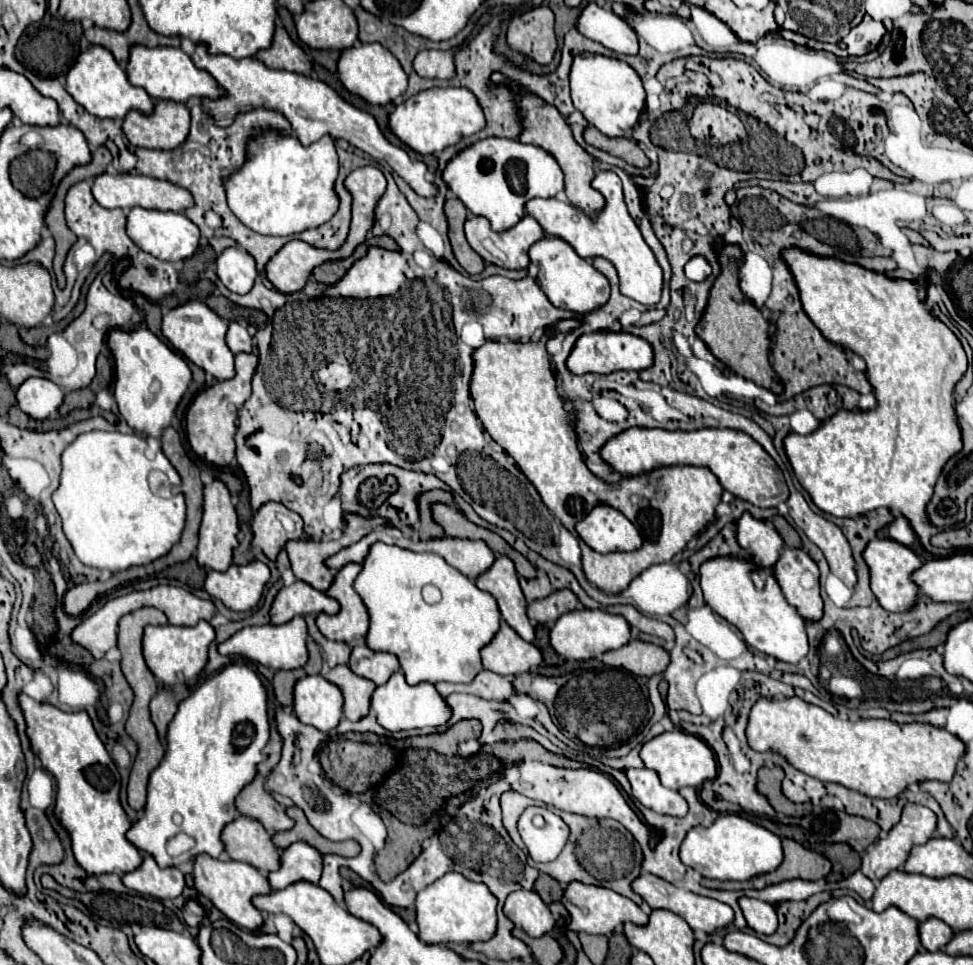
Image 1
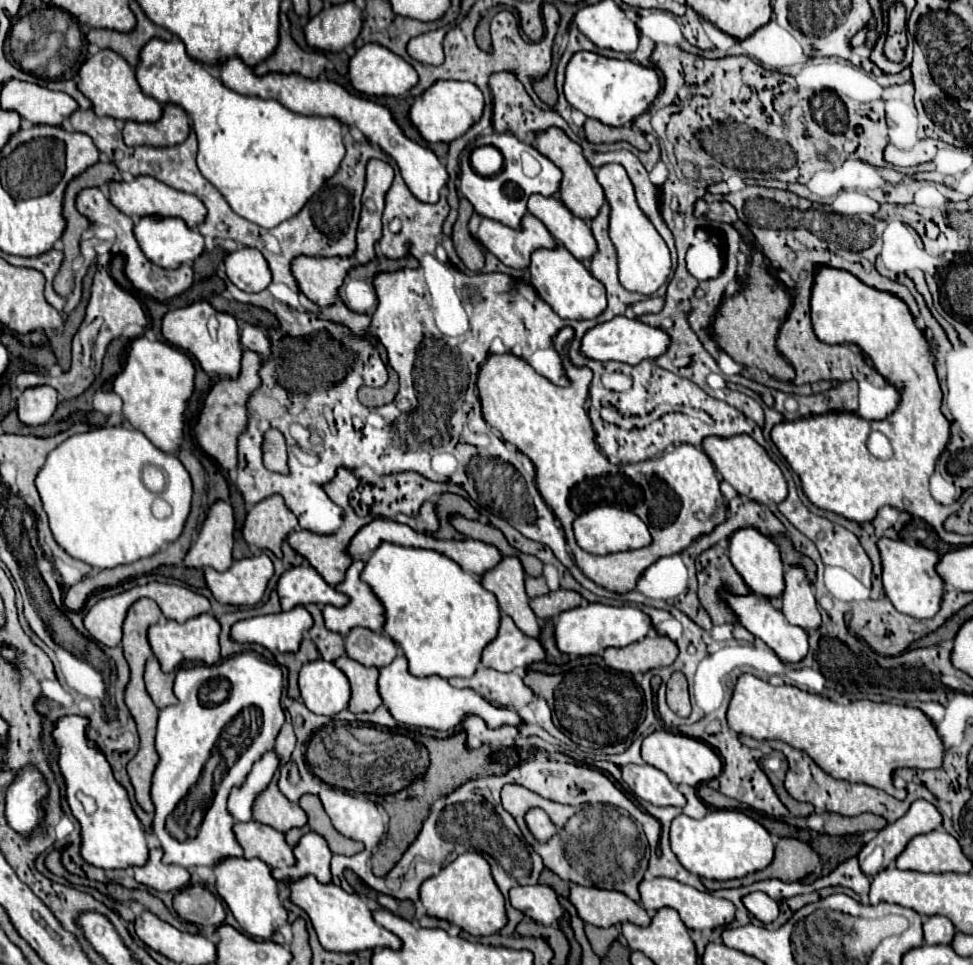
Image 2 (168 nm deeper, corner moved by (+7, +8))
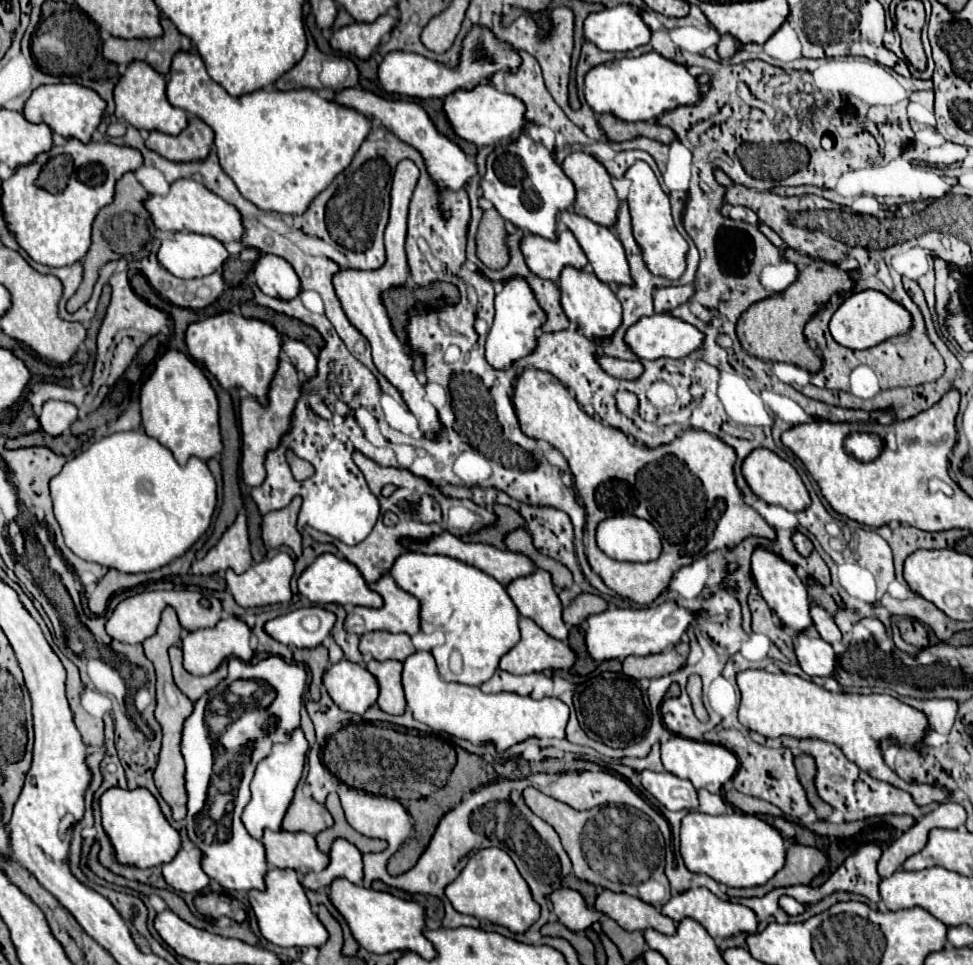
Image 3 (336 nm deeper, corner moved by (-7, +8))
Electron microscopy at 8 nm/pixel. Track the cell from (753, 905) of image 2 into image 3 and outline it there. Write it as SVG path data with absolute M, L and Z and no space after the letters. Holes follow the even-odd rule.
M780 897L780 909L784 909L788 915L800 915L804 911L804 905L798 903L794 897Z

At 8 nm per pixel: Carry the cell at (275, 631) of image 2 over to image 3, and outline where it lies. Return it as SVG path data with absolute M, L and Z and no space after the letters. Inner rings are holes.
M302 607L302 609L296 609L296 611L290 611L286 615L280 615L272 621L268 621L264 625L264 631L284 643L284 645L292 645L292 647L306 647L306 649L314 649L316 645L320 645L324 641L324 637L332 631L334 627L334 621L336 621L336 615L322 609L322 607ZM304 615L318 615L320 617L320 627L316 631L306 631L300 621Z

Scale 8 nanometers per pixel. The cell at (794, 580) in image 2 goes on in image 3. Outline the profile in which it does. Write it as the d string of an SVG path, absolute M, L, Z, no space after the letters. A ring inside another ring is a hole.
M810 603L810 615L812 615L812 623L814 623L814 629L820 633L820 637L828 643L838 643L842 639L840 635L840 629L838 625L834 623L834 619L826 613L824 607L816 605L816 603Z

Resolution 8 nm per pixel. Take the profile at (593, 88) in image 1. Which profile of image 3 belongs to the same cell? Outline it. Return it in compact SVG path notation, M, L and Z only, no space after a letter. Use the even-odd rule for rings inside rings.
M646 53L592 67L584 79L584 97L596 113L612 113L622 121L650 121L674 107L694 105L700 93L696 77L684 65L664 59L658 53Z

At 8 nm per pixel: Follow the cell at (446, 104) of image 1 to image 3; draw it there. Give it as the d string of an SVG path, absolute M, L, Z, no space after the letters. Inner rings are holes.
M476 85L474 89L458 89L456 93L450 93L444 99L444 113L450 121L452 131L476 147L496 145L496 143L510 143L518 139L520 131L526 125L524 119L524 103L508 93L496 91L492 85Z

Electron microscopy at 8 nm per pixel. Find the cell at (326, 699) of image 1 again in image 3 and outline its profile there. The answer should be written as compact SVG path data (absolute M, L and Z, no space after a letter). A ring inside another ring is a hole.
M346 659L330 665L324 673L324 687L342 711L356 715L372 707L378 697L376 679L362 665Z

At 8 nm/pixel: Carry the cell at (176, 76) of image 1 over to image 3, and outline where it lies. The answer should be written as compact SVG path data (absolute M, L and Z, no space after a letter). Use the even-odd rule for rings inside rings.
M178 51L172 57L170 79L166 83L166 97L174 107L200 117L214 131L214 147L220 167L234 181L240 195L252 201L262 211L274 211L282 215L300 215L308 209L312 199L322 193L338 173L350 163L362 141L370 133L370 121L356 109L336 105L330 99L316 95L312 89L300 91L266 91L258 89L240 97L228 95L206 73L204 61L198 53Z

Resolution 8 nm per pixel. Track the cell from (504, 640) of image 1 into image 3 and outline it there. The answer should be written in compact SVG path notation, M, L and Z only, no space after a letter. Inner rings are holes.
M520 617L520 641L500 659L500 669L524 675L544 669L570 669L576 655L568 643L546 635L532 619Z

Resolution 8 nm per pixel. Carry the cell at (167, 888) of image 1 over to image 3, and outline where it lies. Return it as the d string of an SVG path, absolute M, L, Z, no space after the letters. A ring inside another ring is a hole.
M186 839L178 855L170 863L162 865L162 877L172 889L182 893L200 893L210 881L200 867L200 851Z

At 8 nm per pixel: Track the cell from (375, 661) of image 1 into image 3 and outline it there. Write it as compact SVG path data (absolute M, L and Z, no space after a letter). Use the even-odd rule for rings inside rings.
M372 631L360 637L360 651L364 657L376 659L376 661L388 661L388 659L404 661L416 649L410 637L404 633L394 635L388 631Z

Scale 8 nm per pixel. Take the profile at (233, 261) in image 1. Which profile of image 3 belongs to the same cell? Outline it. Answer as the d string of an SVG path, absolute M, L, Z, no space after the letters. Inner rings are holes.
M260 255L254 269L256 285L262 293L276 299L292 299L300 293L300 281L292 265L276 255Z

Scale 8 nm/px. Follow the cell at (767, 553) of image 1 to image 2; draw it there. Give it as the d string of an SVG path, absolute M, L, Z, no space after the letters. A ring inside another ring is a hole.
M738 529L730 537L728 557L752 593L768 599L776 599L784 593L784 565L780 561L778 545L770 537L764 537L756 529Z

